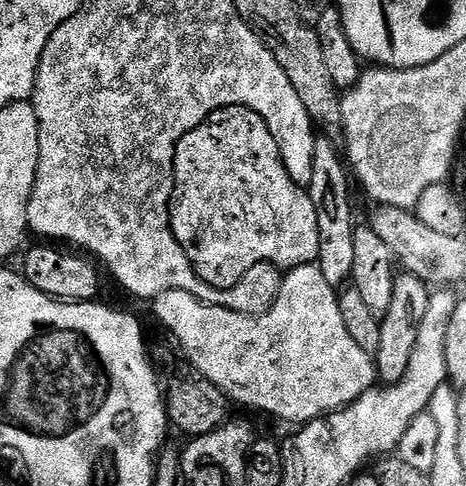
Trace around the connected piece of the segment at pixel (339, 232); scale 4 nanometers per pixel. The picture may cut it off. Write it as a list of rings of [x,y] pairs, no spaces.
[[[329,138],[316,139],[316,158],[312,158],[312,182],[308,185],[312,206],[316,206],[316,226],[320,230],[320,254],[316,263],[324,274],[324,279],[335,290],[341,289],[352,274],[352,238],[356,221],[354,208],[350,205],[349,183],[351,184],[348,168],[339,145]]]

